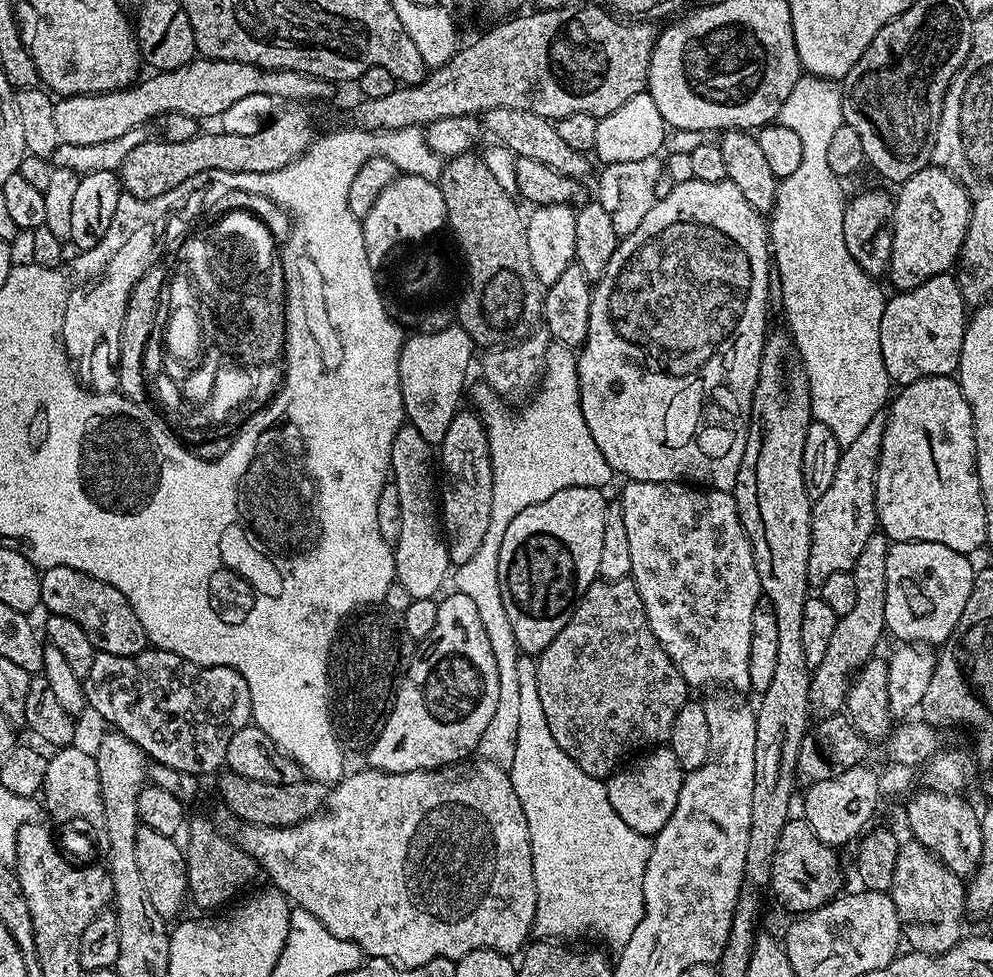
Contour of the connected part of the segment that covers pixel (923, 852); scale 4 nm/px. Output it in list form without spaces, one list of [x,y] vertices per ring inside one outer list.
[[[917,842],[901,843],[890,895],[900,912],[902,936],[911,951],[940,956],[960,943],[965,935],[965,891],[965,881],[955,876],[930,850],[926,850],[926,846]]]

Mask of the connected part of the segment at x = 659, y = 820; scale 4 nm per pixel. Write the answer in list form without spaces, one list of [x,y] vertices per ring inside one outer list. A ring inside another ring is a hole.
[[[667,746],[653,747],[637,755],[632,762],[629,768],[621,767],[607,777],[610,806],[618,810],[618,818],[622,818],[630,830],[652,838],[666,822],[670,822],[670,814],[674,814],[674,806],[678,806],[678,790],[682,790],[686,773]]]

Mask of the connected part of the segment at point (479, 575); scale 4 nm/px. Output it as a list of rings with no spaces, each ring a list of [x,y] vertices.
[[[555,342],[547,345],[548,357],[544,363],[544,375],[540,378],[540,383],[535,389],[534,395],[520,408],[520,412],[515,412],[512,408],[507,408],[505,401],[497,396],[495,390],[483,382],[477,383],[478,386],[473,390],[472,396],[476,399],[474,405],[475,411],[478,413],[480,420],[484,423],[484,429],[488,432],[488,441],[490,442],[490,462],[492,463],[492,473],[494,474],[494,502],[490,510],[490,526],[486,529],[486,538],[484,544],[478,546],[478,550],[474,554],[474,558],[470,558],[470,562],[459,565],[454,572],[454,580],[456,576],[455,591],[461,592],[474,602],[475,609],[478,610],[478,615],[482,618],[482,630],[486,630],[486,638],[490,638],[490,650],[494,650],[494,662],[498,666],[498,706],[494,706],[494,718],[490,718],[490,723],[486,725],[486,731],[482,733],[482,738],[478,742],[476,752],[479,759],[489,760],[494,762],[498,767],[508,770],[511,769],[514,762],[514,742],[518,738],[518,717],[519,717],[519,688],[518,683],[518,662],[521,658],[521,650],[516,645],[514,638],[514,629],[510,626],[510,618],[506,614],[506,606],[502,602],[502,594],[500,593],[500,585],[502,583],[502,573],[498,570],[498,553],[502,551],[502,537],[506,535],[506,530],[510,526],[510,522],[514,522],[514,518],[518,518],[518,514],[522,514],[522,510],[526,510],[526,506],[534,506],[538,502],[546,502],[546,498],[550,498],[550,494],[558,494],[558,490],[566,490],[570,486],[590,486],[591,488],[603,489],[604,484],[608,484],[614,479],[614,473],[610,465],[606,462],[606,458],[602,454],[602,450],[598,450],[598,442],[594,442],[593,435],[590,434],[590,426],[586,426],[586,418],[582,416],[582,406],[580,405],[580,387],[578,386],[578,366],[576,365],[577,353],[573,349],[568,348],[564,344]]]

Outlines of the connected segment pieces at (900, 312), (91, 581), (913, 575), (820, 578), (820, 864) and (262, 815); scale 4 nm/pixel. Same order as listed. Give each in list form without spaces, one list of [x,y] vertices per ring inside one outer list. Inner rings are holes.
[[[952,274],[935,276],[922,282],[922,286],[895,295],[885,303],[880,327],[882,362],[886,362],[889,381],[903,386],[931,376],[952,376],[960,367],[964,330],[969,321],[966,312],[964,316],[966,305],[959,279]]]
[[[70,566],[43,569],[40,573],[40,585],[41,605],[45,609],[48,607],[47,611],[51,615],[70,618],[70,622],[78,622],[78,626],[86,630],[97,652],[133,656],[149,647],[148,635],[142,622],[138,622],[138,614],[134,614],[134,606],[130,606],[130,602],[126,602],[126,598],[122,598],[122,594],[118,594],[114,586],[93,576],[87,576]]]
[[[895,542],[889,547],[886,554],[886,628],[892,632],[900,642],[919,642],[924,646],[942,646],[952,636],[952,631],[958,626],[962,618],[962,610],[966,610],[966,602],[970,598],[970,590],[974,586],[974,578],[977,569],[972,568],[972,564],[967,555],[958,550],[950,550],[950,546],[942,546],[942,542]]]
[[[883,415],[873,418],[862,435],[850,446],[842,449],[838,458],[838,470],[834,470],[834,482],[826,494],[815,497],[812,506],[812,545],[808,563],[809,585],[819,586],[830,574],[851,572],[856,566],[862,546],[877,527],[876,519],[876,471],[880,461],[880,443],[884,437],[886,420]]]
[[[803,818],[789,819],[788,825],[782,830],[778,838],[778,850],[774,850],[774,862],[772,863],[771,895],[776,895],[776,900],[791,914],[803,914],[818,910],[824,904],[841,895],[840,888],[840,860],[836,857],[837,849],[833,845],[822,842],[818,834],[808,825]]]
[[[225,771],[220,778],[220,796],[224,799],[225,806],[237,816],[237,821],[271,828],[285,828],[309,820],[325,807],[330,791],[329,785],[311,778],[302,778],[297,784],[271,784],[229,771]]]

